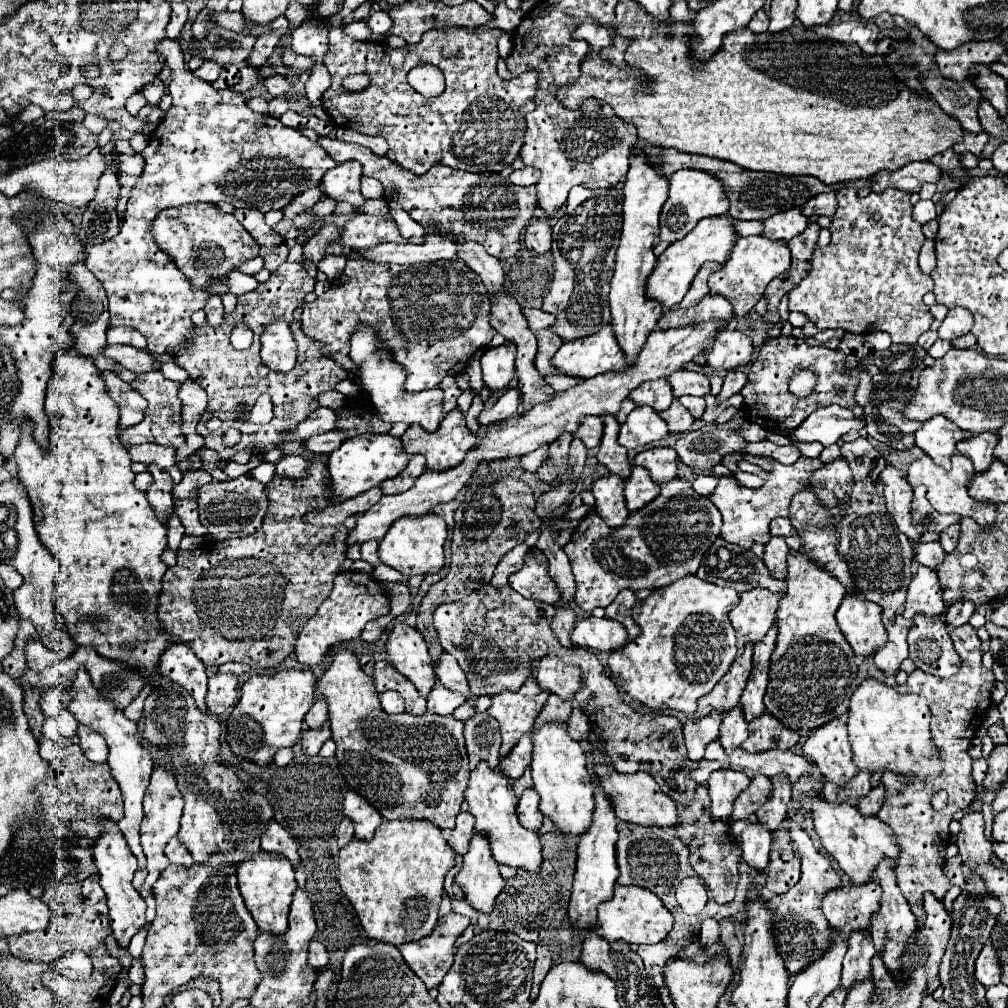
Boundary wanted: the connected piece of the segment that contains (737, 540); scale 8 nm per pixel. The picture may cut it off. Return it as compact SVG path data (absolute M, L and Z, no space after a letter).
M802 456L798 462L794 462L790 466L774 462L774 470L768 474L766 484L760 490L750 490L750 488L742 486L736 478L722 476L714 494L710 496L710 500L720 510L722 520L724 520L720 536L726 542L742 546L746 550L750 550L754 542L766 544L770 540L768 524L778 516L782 516L782 518L788 516L788 506L790 506L792 496L798 490L806 490L806 486L810 486L810 474L818 468L822 468L822 460L820 458L806 458L806 456Z

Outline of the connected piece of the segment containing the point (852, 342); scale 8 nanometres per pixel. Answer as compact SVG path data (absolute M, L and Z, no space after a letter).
M846 332L840 350L848 356L848 376L854 376L860 380L860 386L856 390L856 404L864 406L864 420L866 420L866 432L870 438L894 448L894 450L906 450L914 446L912 434L922 426L922 422L906 420L902 410L910 400L910 394L918 388L918 372L924 368L924 356L926 350L918 344L906 346L906 344L892 344L888 350L868 350L868 344L862 340L860 334Z

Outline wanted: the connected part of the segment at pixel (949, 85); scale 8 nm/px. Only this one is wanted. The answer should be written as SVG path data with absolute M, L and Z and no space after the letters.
M938 68L922 72L922 78L926 78L926 90L946 114L958 118L966 132L982 132L978 120L978 106L982 96L972 82L954 82L942 78Z

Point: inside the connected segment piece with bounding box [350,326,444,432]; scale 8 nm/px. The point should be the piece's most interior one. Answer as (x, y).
(379, 375)

